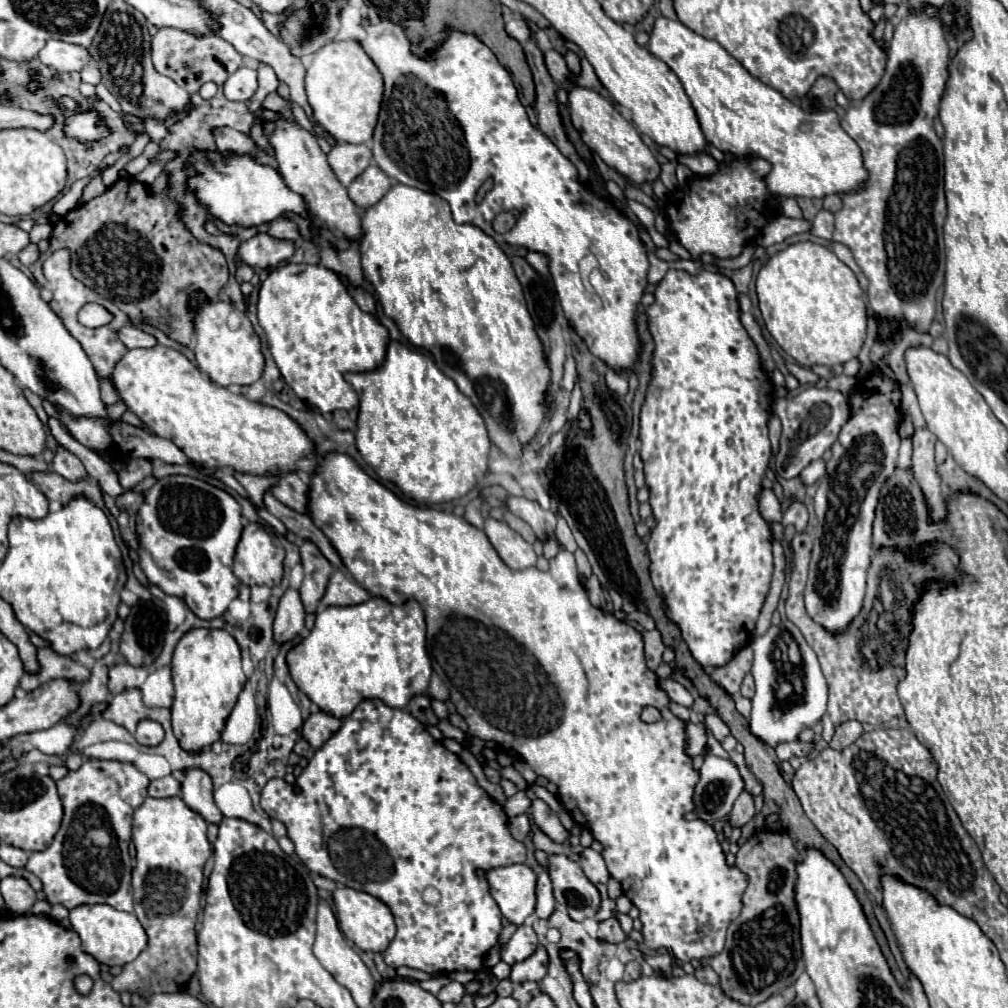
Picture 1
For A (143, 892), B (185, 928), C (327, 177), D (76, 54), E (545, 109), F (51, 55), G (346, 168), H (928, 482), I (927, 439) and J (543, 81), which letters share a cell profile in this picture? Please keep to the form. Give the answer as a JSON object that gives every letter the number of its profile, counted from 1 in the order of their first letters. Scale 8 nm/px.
{"A":1,"B":1,"C":2,"D":3,"E":4,"F":3,"G":5,"H":6,"I":6,"J":4}

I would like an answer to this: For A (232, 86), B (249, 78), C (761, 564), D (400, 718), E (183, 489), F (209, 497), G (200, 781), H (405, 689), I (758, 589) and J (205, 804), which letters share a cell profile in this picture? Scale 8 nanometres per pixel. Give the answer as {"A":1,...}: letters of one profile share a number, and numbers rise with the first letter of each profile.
{"A":1,"B":1,"C":2,"D":3,"E":4,"F":4,"G":5,"H":6,"I":2,"J":5}

